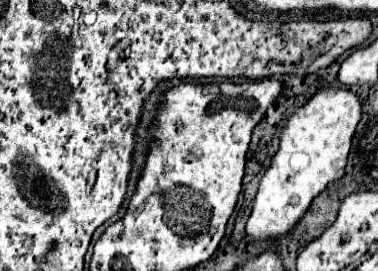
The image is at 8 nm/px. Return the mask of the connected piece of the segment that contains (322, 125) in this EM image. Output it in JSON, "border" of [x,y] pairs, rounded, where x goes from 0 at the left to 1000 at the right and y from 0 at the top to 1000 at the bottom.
{"border":[[[926,328],[841,336],[804,395],[762,432],[741,498],[741,550],[688,668],[672,764],[651,823],[651,867],[667,889],[741,882],[772,860],[831,727],[910,646],[931,498],[952,432],[958,387]]]}

